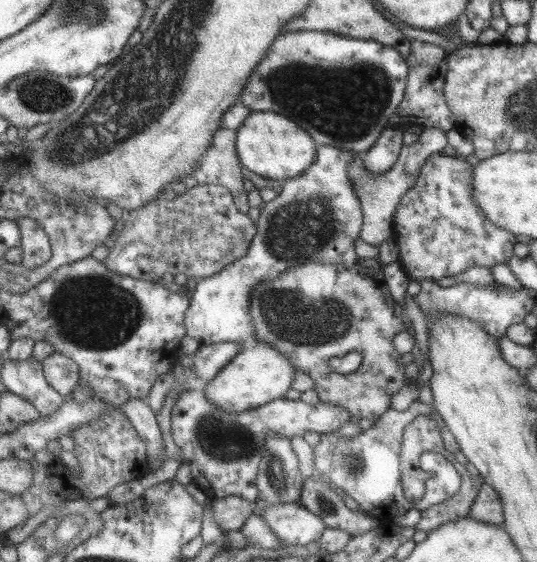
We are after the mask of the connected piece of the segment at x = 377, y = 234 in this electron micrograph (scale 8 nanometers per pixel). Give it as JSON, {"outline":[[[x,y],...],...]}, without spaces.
{"outline":[[[422,127],[417,141],[408,146],[403,145],[396,162],[385,173],[371,173],[370,171],[367,171],[362,162],[362,153],[357,154],[356,158],[355,156],[352,158],[348,165],[348,176],[351,180],[352,187],[355,187],[356,196],[361,203],[362,226],[359,232],[359,237],[365,243],[377,247],[381,241],[385,241],[387,237],[392,235],[392,217],[399,198],[405,193],[405,190],[409,186],[412,186],[412,183],[416,180],[418,169],[423,165],[423,162],[432,153],[441,154],[445,145],[448,145],[446,131],[443,131],[438,127]]]}

